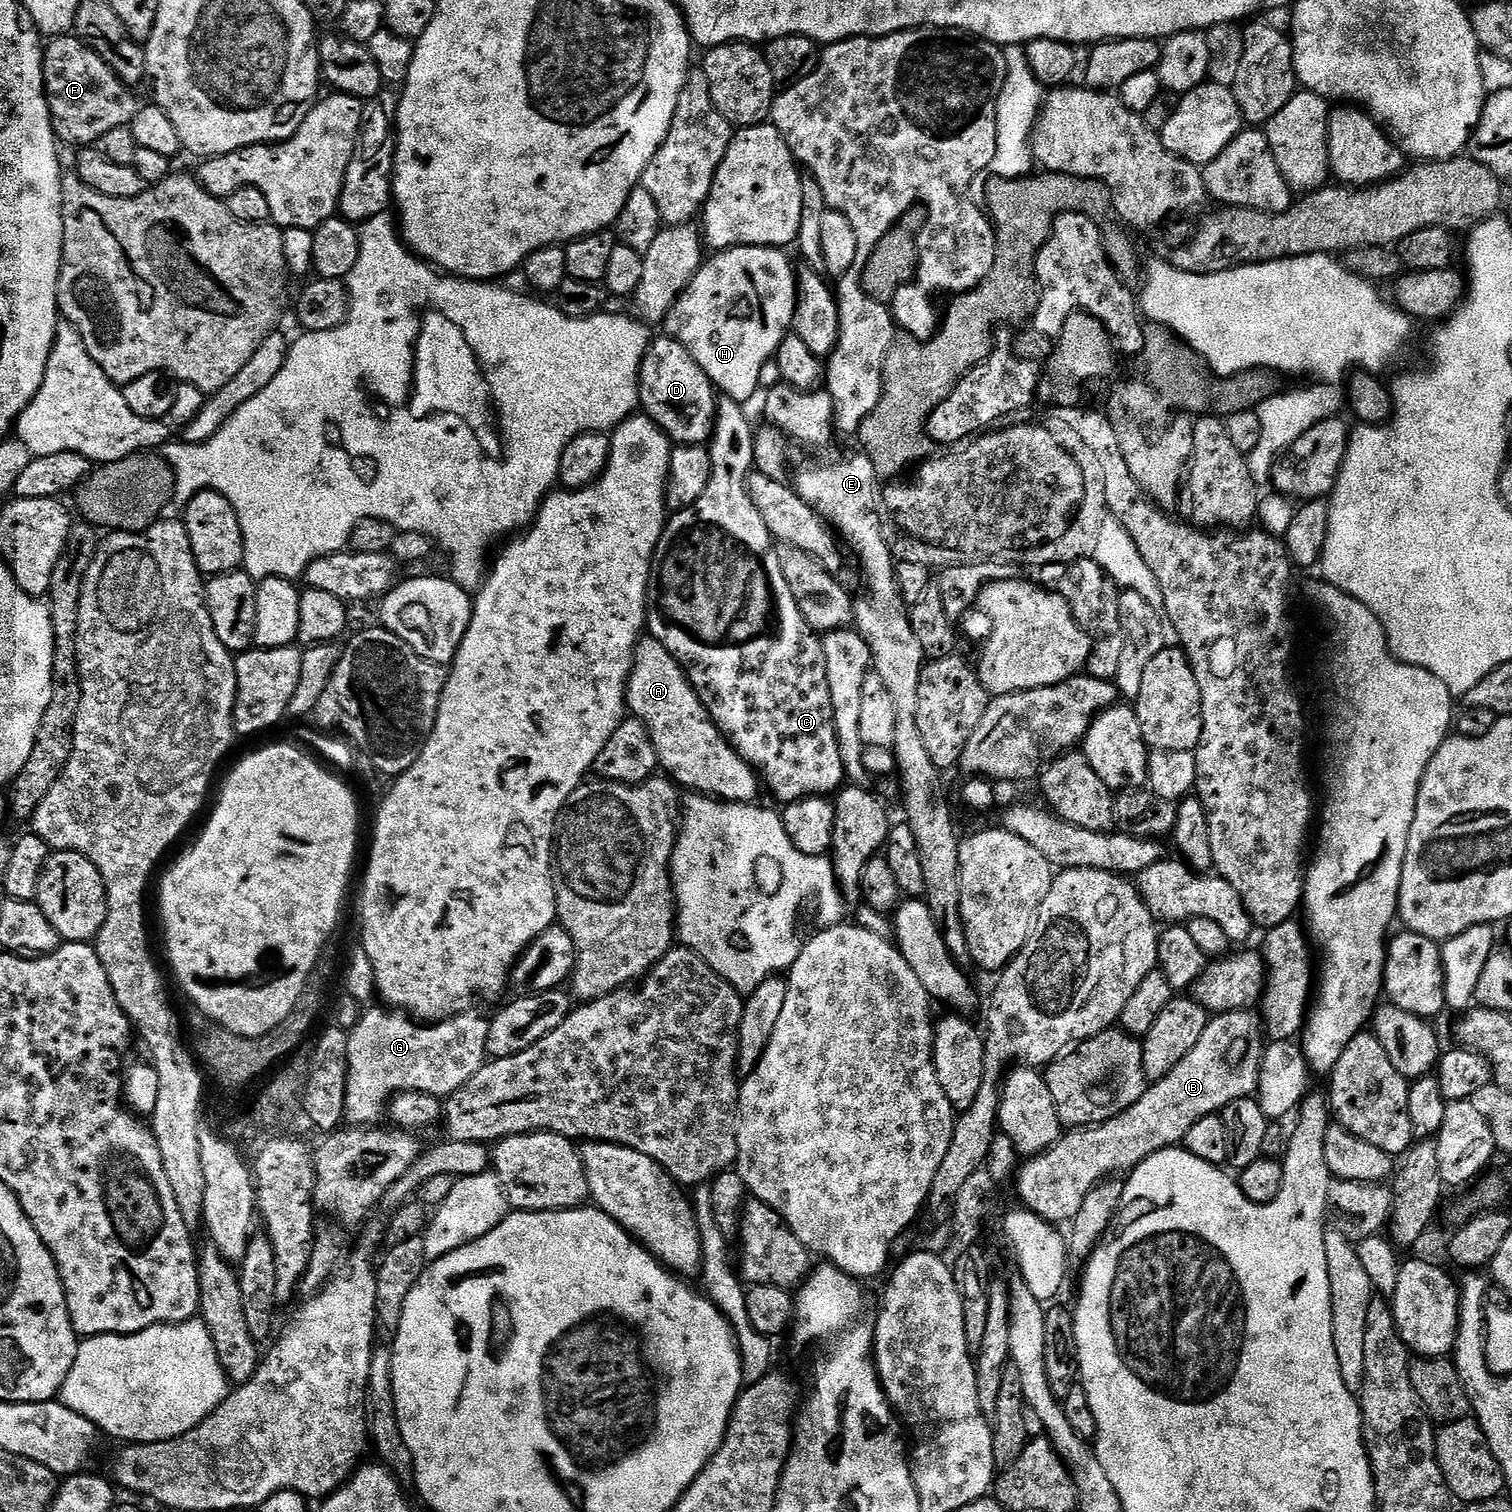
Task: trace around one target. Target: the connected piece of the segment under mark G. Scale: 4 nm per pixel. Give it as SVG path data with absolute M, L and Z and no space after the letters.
M379 1007L370 1009L347 1033L347 1084L343 1119L352 1126L379 1125L385 1119L386 1105L397 1093L420 1092L437 1098L452 1096L466 1082L470 1082L470 1078L474 1078L474 1074L478 1074L486 1062L484 1040L488 1036L489 1021L483 1020L478 1013L464 1010L439 1022L417 1022L399 1010Z

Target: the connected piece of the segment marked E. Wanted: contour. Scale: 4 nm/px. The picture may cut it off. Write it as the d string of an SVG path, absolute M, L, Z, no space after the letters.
M857 452L848 460L804 467L792 486L802 502L818 513L835 530L845 547L848 546L858 556L868 598L857 597L853 603L854 628L869 647L871 667L878 678L882 678L894 702L894 742L891 749L896 754L896 772L900 776L900 788L904 791L904 812L908 815L905 816L906 822L914 834L914 842L922 858L923 899L940 928L945 947L953 957L963 957L967 948L964 928L960 925L960 840L952 826L952 816L947 806L936 793L936 783L942 776L941 769L930 762L930 756L922 746L922 736L918 734L918 682L926 657L922 646L918 646L918 638L914 638L909 609L897 585L896 561L885 541L882 496L876 471L868 456Z

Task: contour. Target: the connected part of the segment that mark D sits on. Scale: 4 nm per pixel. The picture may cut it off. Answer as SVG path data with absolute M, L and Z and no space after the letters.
M667 334L649 343L640 364L637 384L641 411L677 445L705 445L716 416L716 388L689 351Z

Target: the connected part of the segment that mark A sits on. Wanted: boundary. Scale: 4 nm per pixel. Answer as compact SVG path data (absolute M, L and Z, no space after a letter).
M651 634L641 635L639 642L636 643L636 653L632 656L632 673L628 676L628 694L626 697L626 708L629 713L635 719L639 720L641 724L646 726L646 730L650 734L650 738L654 742L654 750L656 751L656 758L661 769L665 768L667 775L671 777L673 781L681 789L689 788L687 791L692 794L699 794L701 796L708 796L714 800L722 800L726 804L744 804L751 805L756 799L755 796L762 792L762 785L757 777L757 774L748 763L734 751L728 744L728 739L723 736L718 730L718 726L710 718L708 711L702 706L702 702L698 698L694 689L692 689L691 682L688 681L688 677L684 675L683 667L678 661L675 660L666 650L666 646L662 646L662 642L658 642Z

